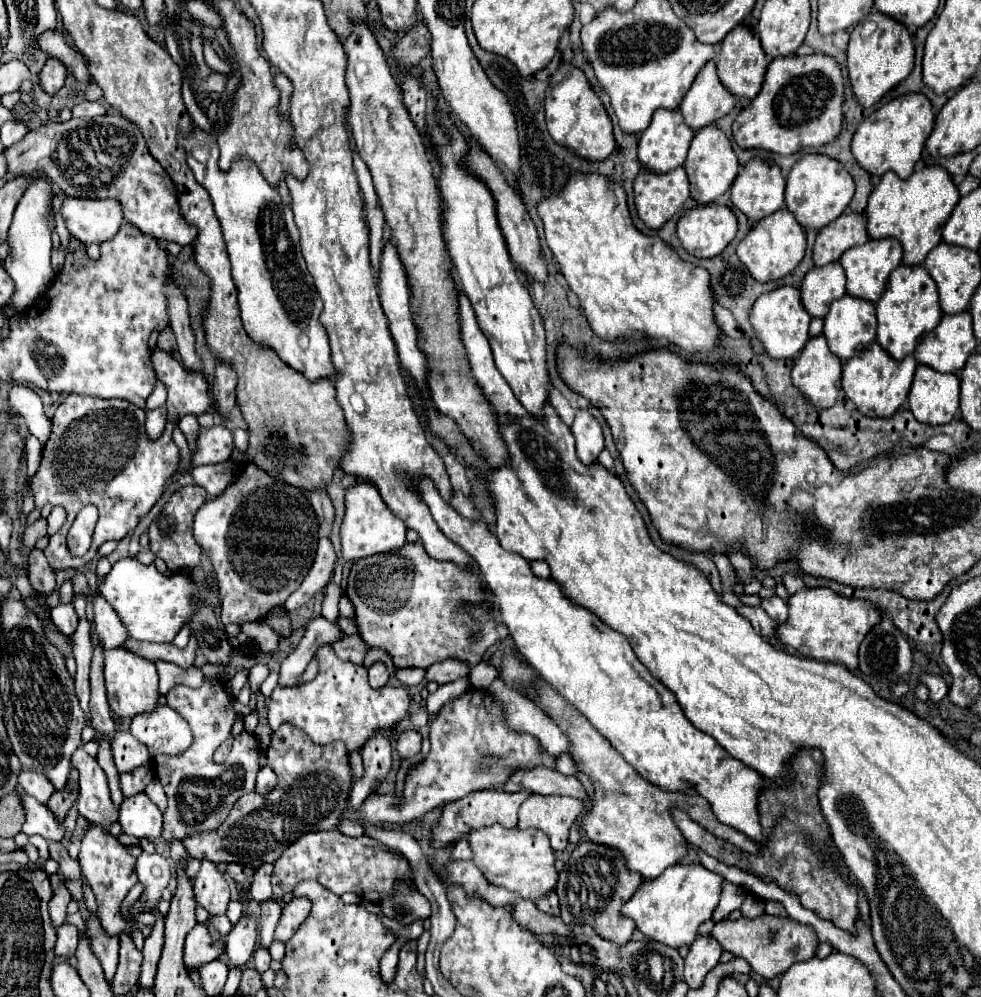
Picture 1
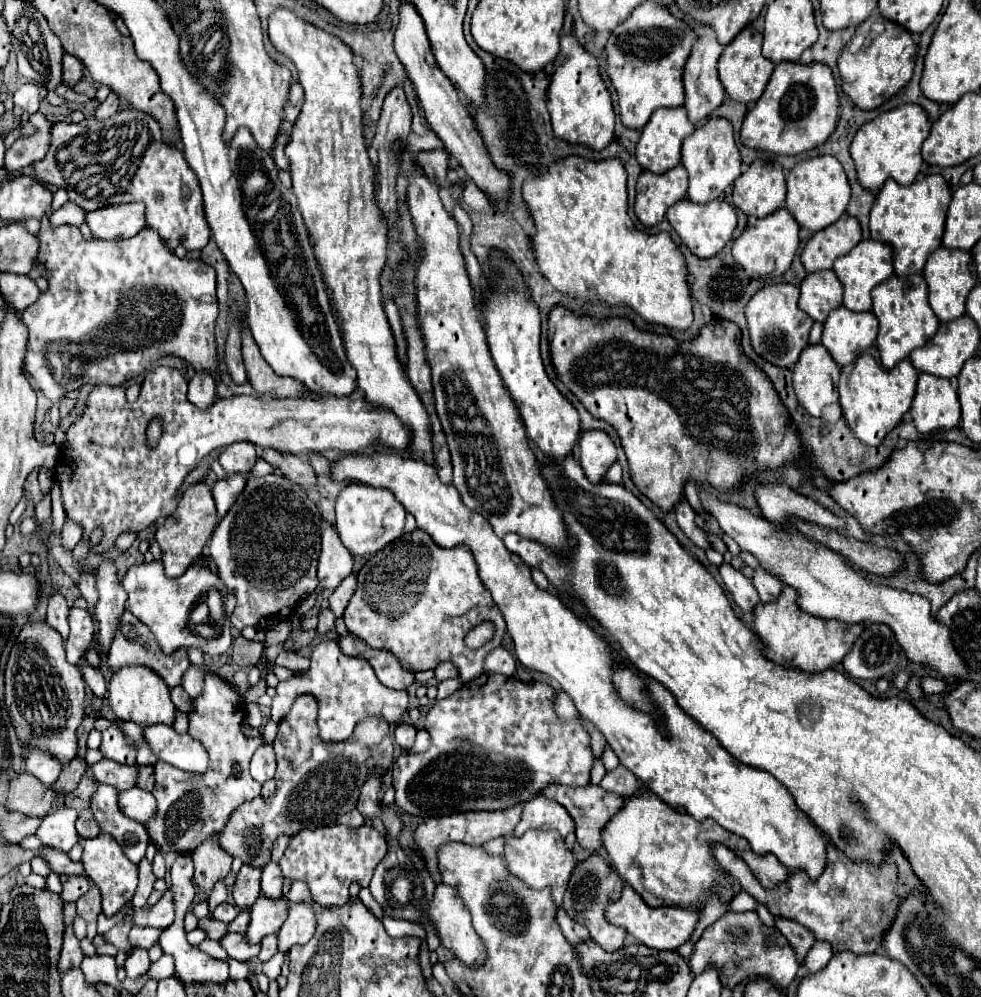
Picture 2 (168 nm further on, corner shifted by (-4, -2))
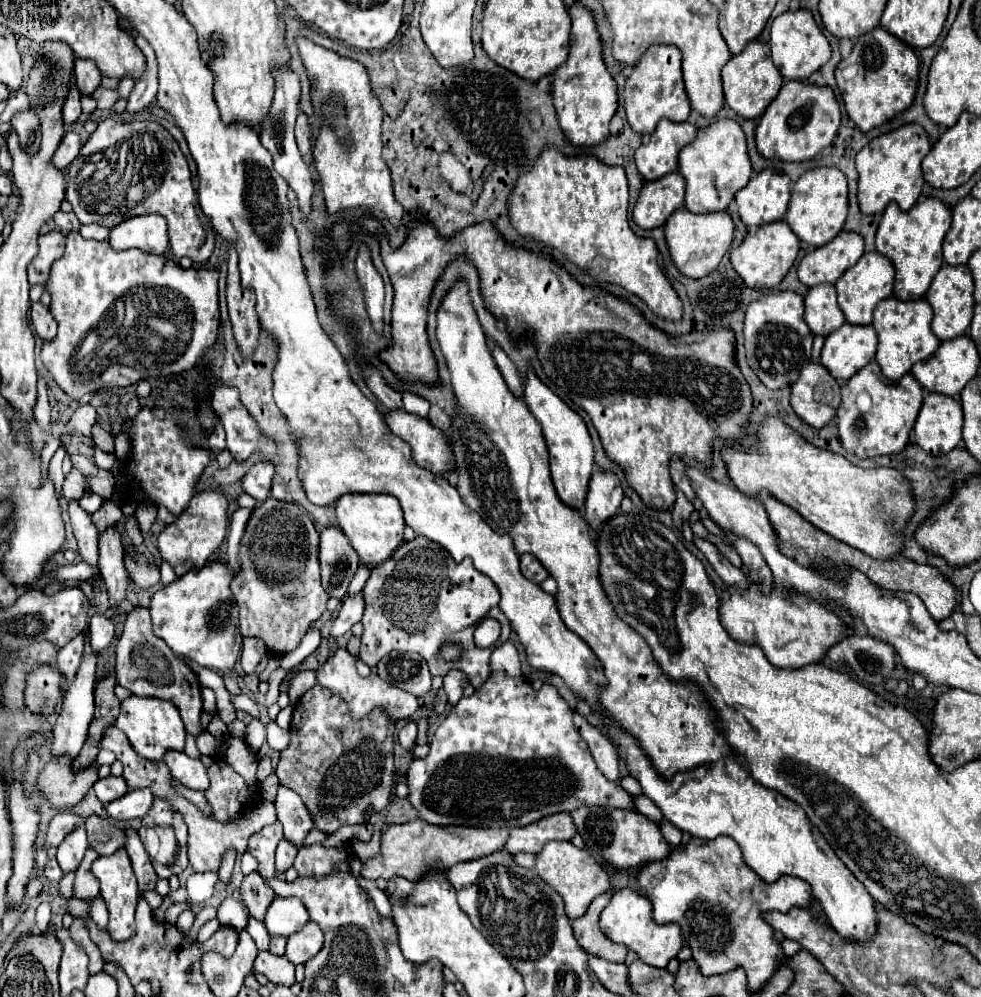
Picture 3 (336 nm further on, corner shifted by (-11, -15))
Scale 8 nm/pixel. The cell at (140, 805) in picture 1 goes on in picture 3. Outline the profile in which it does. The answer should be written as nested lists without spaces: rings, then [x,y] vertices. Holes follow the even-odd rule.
[[[133,789],[127,791],[127,795],[107,803],[105,809],[109,817],[129,821],[135,817],[143,817],[151,805],[153,805],[153,795],[149,789]]]

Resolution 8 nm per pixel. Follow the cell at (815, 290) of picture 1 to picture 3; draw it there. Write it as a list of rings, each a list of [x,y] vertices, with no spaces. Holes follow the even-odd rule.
[[[815,285],[805,297],[805,323],[815,335],[829,335],[845,323],[833,285]]]

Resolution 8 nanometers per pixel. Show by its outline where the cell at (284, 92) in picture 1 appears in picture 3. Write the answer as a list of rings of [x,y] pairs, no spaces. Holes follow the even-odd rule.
[[[301,113],[297,117],[297,125],[295,125],[295,137],[297,137],[297,145],[299,145],[299,151],[305,159],[311,157],[311,125],[309,125],[309,119],[305,113]]]

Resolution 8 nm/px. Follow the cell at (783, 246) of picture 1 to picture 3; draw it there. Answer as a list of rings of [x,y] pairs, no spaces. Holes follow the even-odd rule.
[[[775,221],[757,227],[757,233],[749,233],[743,239],[743,243],[731,251],[731,265],[749,287],[771,289],[783,281],[783,277],[795,263],[797,253],[799,253],[799,239],[791,231],[791,227],[785,221]]]

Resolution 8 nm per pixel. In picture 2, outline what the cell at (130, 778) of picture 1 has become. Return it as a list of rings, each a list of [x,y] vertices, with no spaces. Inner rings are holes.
[[[102,760],[92,766],[94,778],[102,784],[110,784],[116,790],[134,788],[138,782],[138,766],[124,766],[114,760]]]

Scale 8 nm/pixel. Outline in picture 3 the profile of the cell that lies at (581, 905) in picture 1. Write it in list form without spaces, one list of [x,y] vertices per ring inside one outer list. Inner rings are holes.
[[[609,893],[593,899],[587,913],[573,921],[573,933],[575,933],[577,943],[589,955],[599,955],[601,959],[607,959],[611,963],[623,963],[627,955],[627,947],[611,943],[599,929],[599,915],[605,909],[605,905],[609,903],[609,899],[611,899]]]

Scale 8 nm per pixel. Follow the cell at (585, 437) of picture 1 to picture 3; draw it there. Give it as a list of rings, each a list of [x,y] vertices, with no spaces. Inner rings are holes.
[[[597,471],[591,477],[589,491],[587,491],[587,501],[585,501],[585,521],[589,527],[599,531],[611,515],[619,513],[623,499],[623,489],[619,485],[619,479],[613,473]]]

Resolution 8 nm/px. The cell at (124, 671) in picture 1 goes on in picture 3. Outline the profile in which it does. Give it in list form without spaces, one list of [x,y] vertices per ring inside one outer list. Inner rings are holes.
[[[131,695],[121,703],[121,711],[115,721],[115,727],[127,735],[131,747],[139,755],[153,761],[161,761],[167,751],[183,751],[185,747],[187,731],[183,727],[183,721],[179,719],[179,711],[175,709],[173,703],[167,703],[163,699]]]

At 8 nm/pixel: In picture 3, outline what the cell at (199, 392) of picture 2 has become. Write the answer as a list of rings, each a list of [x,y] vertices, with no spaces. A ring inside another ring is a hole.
[[[217,419],[215,431],[209,435],[209,447],[211,447],[213,451],[223,451],[223,449],[227,449],[227,447],[225,447],[225,431],[223,431],[223,425],[219,423],[219,419]]]

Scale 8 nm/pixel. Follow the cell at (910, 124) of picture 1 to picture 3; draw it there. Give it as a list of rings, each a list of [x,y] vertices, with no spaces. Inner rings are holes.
[[[909,123],[899,127],[897,131],[885,133],[871,143],[867,143],[855,157],[855,167],[859,173],[857,179],[857,199],[863,215],[883,213],[889,203],[897,203],[901,211],[909,211],[921,195],[923,189],[923,173],[921,161],[927,155],[931,143],[921,125]]]

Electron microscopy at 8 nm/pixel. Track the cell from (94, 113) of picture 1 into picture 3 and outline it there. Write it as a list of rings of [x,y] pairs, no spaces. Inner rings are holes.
[[[141,35],[135,37],[135,45],[145,55],[145,71],[143,71],[141,79],[135,81],[135,87],[133,87],[131,95],[129,95],[129,103],[127,103],[127,111],[129,113],[137,113],[137,111],[145,109],[155,99],[155,95],[157,95],[157,63],[155,63],[155,51],[151,51],[151,45]]]

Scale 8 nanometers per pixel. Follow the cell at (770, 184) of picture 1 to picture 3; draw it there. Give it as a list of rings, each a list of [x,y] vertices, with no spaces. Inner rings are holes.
[[[763,169],[735,195],[735,201],[739,205],[739,217],[747,227],[759,227],[765,223],[781,221],[787,213],[789,199],[789,175],[775,173],[771,169]]]

